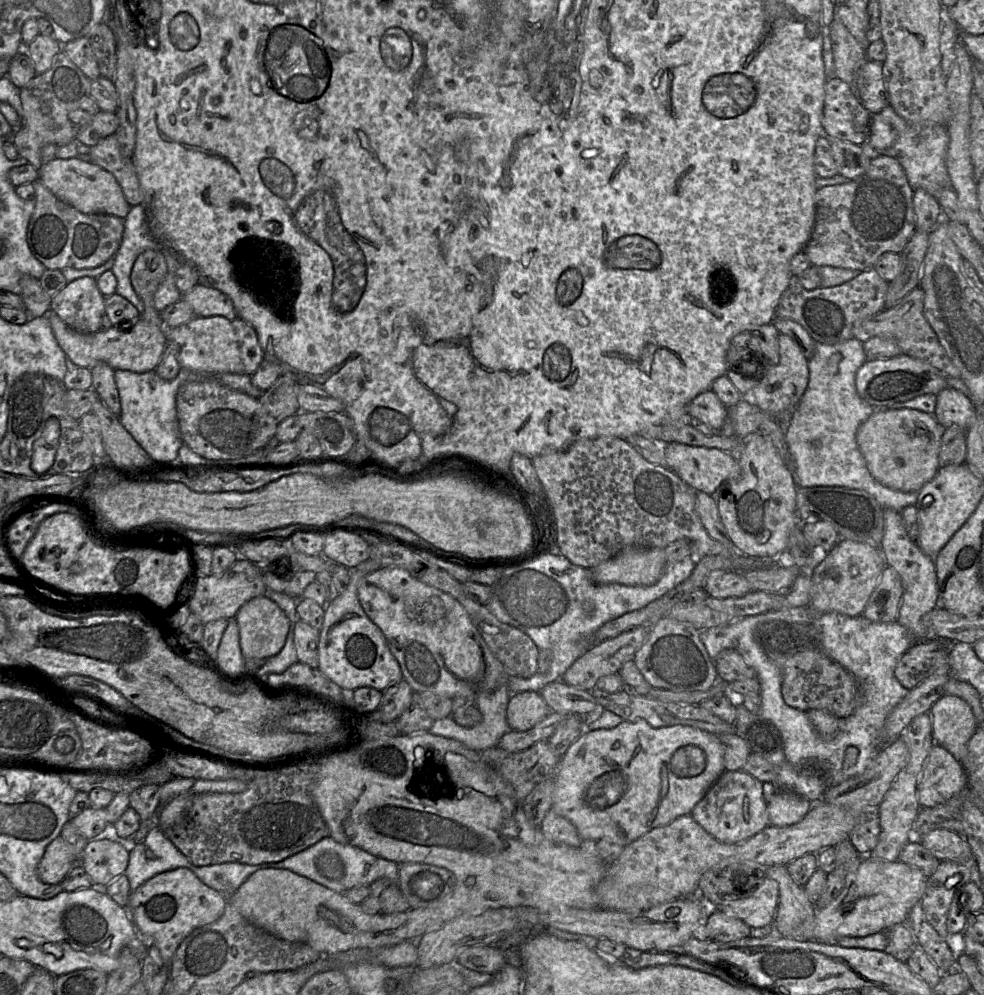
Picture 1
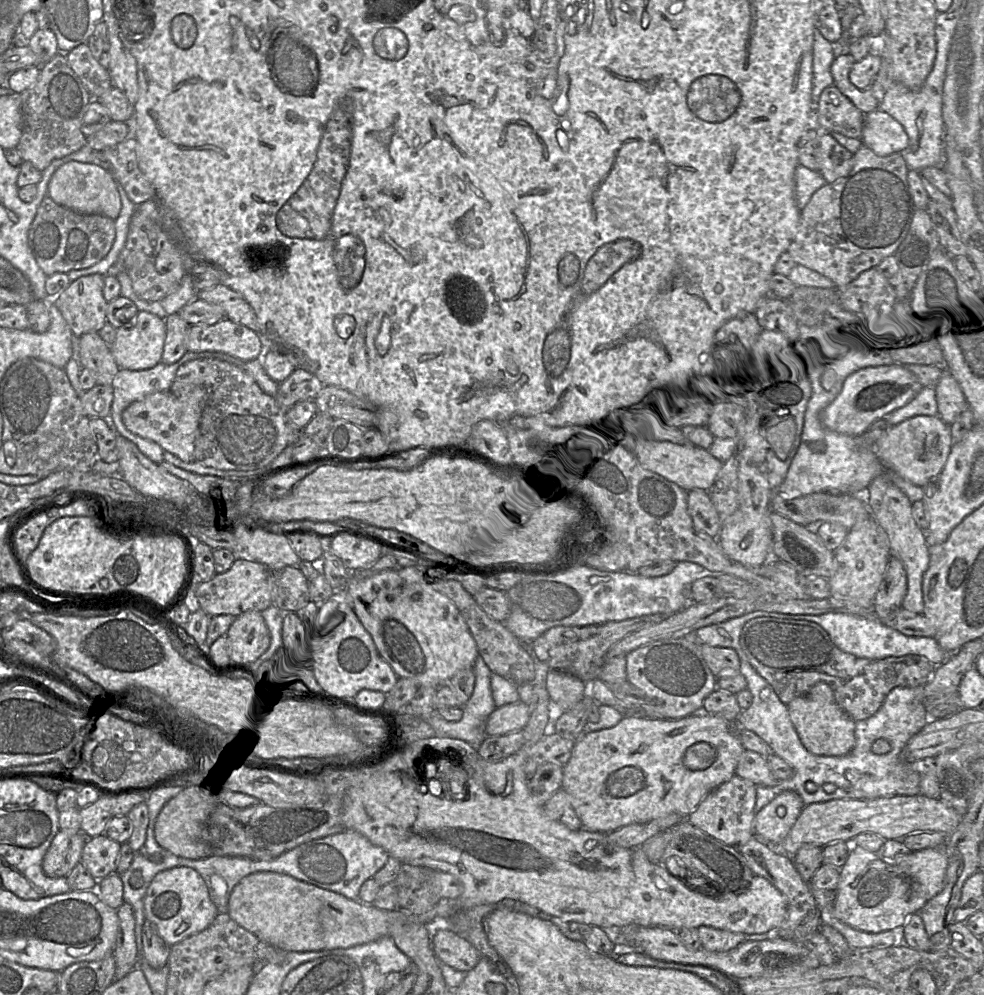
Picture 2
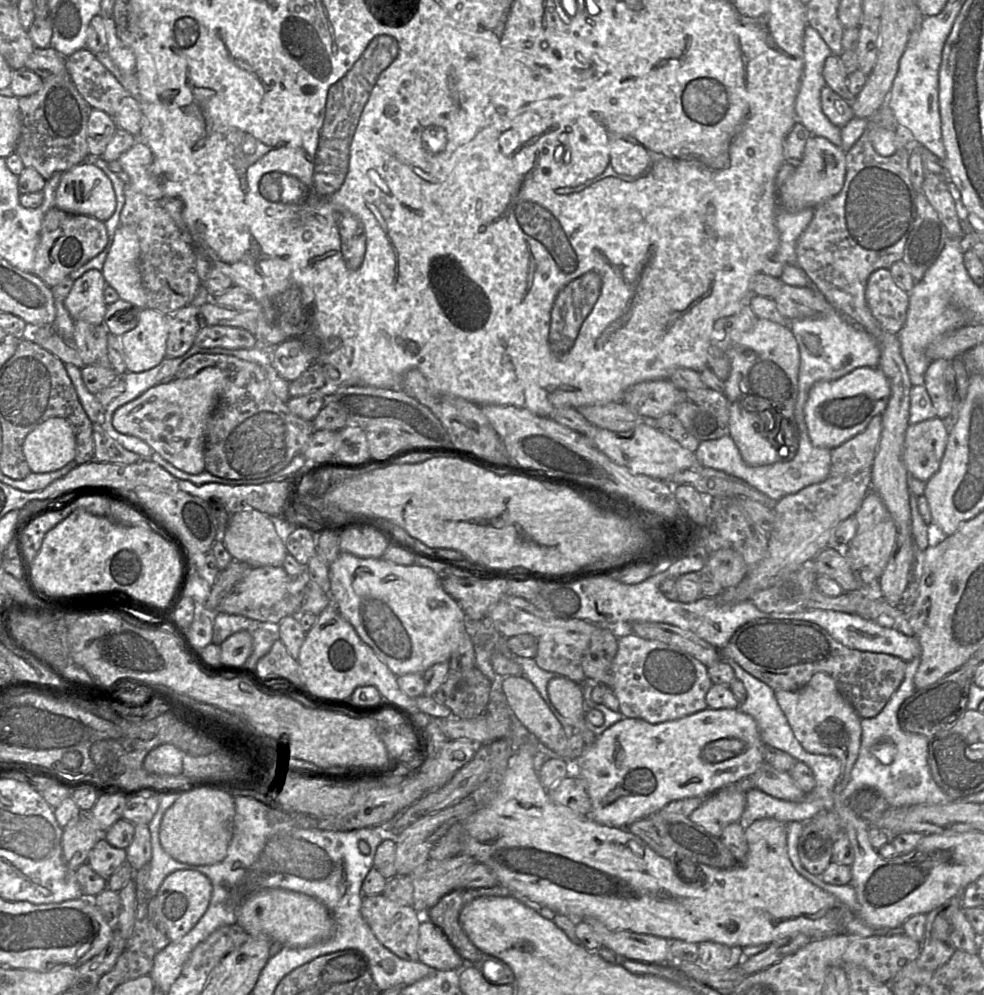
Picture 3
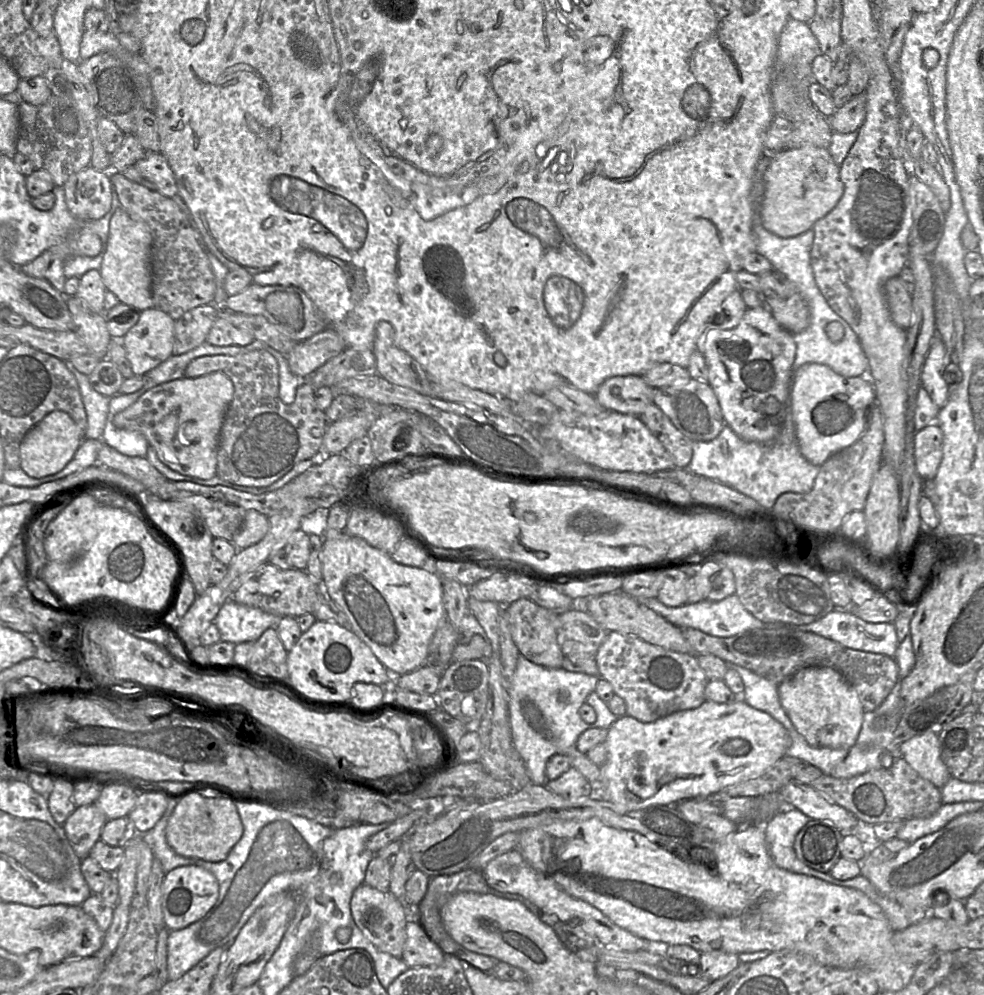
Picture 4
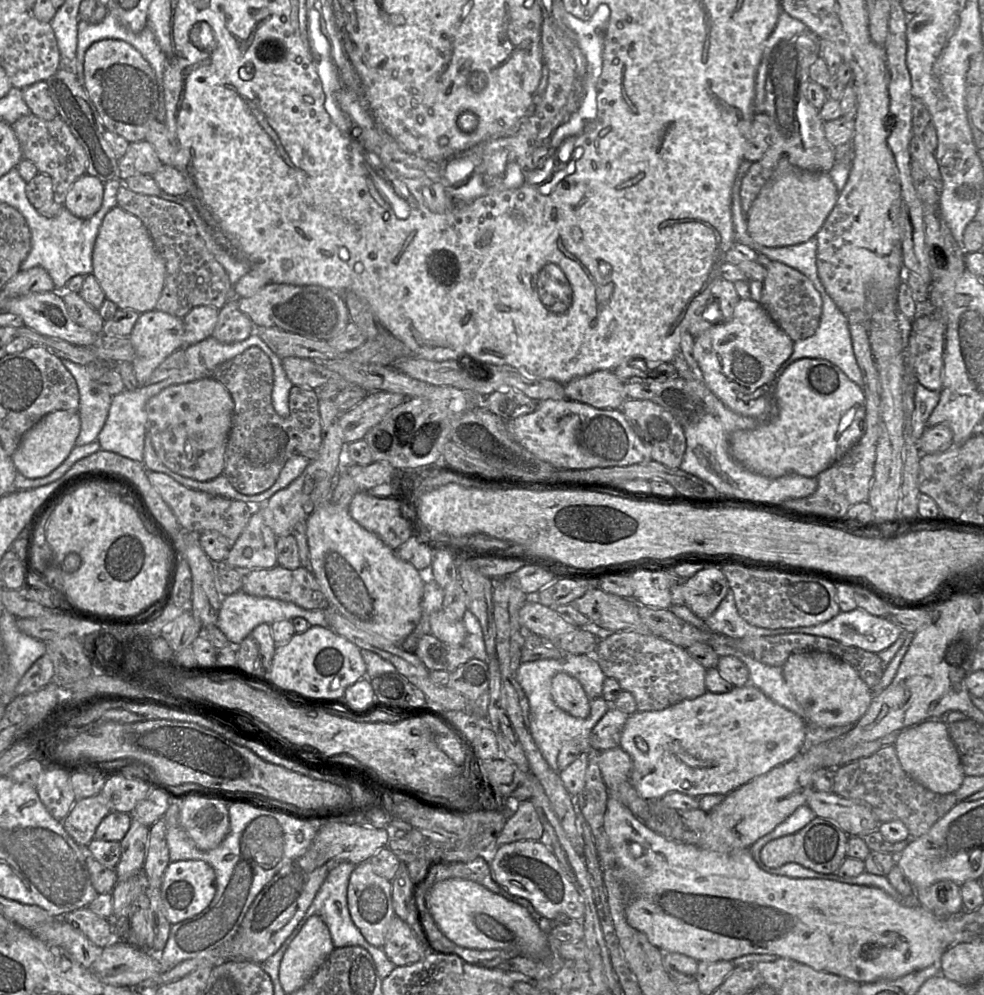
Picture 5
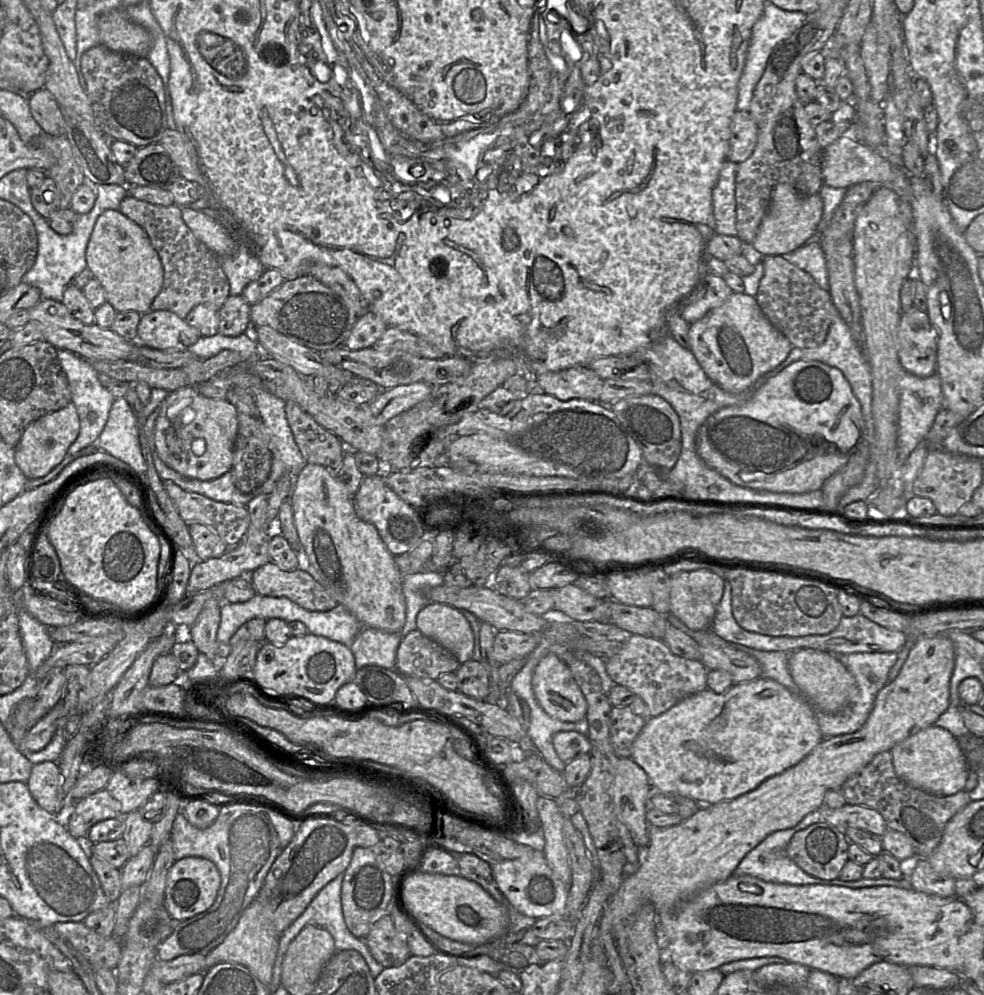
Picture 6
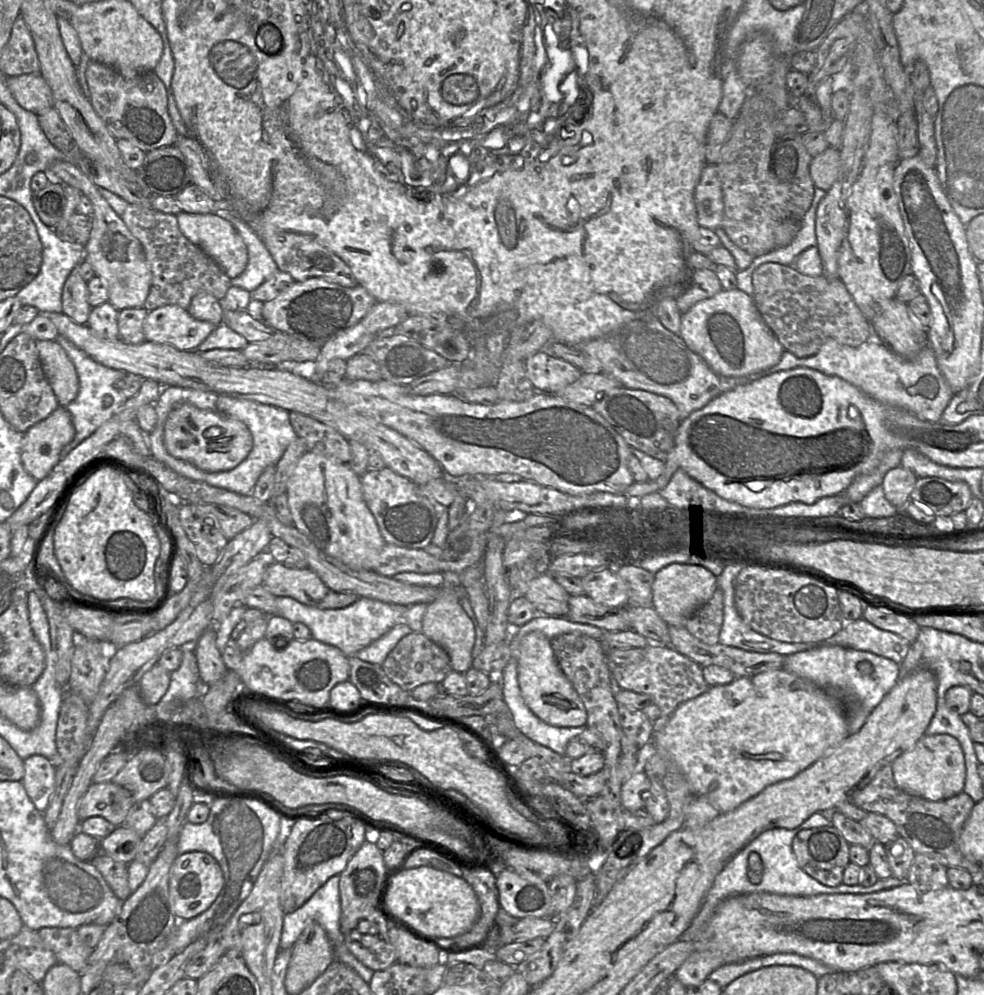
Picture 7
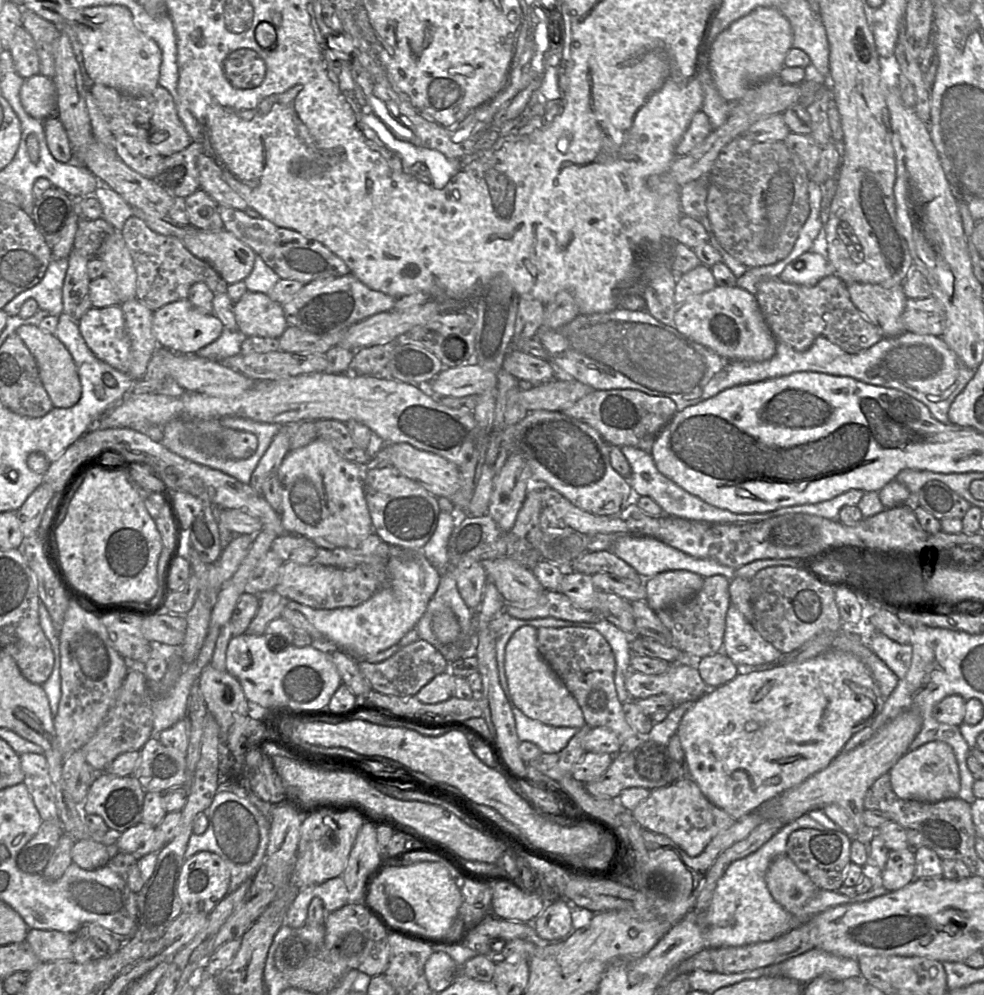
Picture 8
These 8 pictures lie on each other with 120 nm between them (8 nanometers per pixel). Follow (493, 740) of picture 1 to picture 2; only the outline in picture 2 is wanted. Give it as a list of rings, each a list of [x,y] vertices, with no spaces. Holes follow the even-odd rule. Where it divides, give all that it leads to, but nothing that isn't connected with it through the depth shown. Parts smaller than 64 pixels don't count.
[[[482,657],[474,662],[475,685],[473,693],[462,706],[463,715],[459,721],[446,721],[440,730],[440,737],[461,739],[476,749],[487,737],[485,726],[489,715],[497,708],[491,690],[492,671]]]

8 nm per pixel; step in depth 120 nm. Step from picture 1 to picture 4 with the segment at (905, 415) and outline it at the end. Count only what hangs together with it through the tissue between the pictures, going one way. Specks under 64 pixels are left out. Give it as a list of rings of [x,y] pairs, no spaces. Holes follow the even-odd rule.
[[[937,419],[915,434],[916,469],[923,480],[935,478],[943,458],[943,430]]]

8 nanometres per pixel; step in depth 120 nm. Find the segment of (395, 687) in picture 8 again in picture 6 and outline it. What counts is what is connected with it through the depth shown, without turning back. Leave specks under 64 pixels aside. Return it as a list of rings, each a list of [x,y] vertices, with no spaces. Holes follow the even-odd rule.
[[[419,630],[409,632],[396,652],[395,670],[403,677],[437,680],[460,665],[452,653]]]

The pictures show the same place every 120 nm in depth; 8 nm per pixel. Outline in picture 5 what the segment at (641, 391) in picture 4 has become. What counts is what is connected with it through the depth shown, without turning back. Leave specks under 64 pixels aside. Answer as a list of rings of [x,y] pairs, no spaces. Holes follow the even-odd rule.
[[[598,370],[564,384],[566,399],[599,409],[620,409],[628,399],[624,382],[612,370]]]

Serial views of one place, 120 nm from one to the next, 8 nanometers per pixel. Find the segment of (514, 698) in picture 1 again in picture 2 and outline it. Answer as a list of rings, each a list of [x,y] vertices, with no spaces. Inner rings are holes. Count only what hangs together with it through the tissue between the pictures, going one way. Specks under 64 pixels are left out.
[[[521,701],[496,708],[486,721],[486,735],[504,735],[522,730],[529,721],[530,714],[531,707]]]

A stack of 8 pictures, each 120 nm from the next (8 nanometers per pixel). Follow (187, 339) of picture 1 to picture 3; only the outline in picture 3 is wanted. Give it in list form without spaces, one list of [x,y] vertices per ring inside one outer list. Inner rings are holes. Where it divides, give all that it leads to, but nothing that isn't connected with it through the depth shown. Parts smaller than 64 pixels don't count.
[[[202,326],[194,345],[201,348],[250,349],[256,346],[256,337],[243,328],[230,326]]]

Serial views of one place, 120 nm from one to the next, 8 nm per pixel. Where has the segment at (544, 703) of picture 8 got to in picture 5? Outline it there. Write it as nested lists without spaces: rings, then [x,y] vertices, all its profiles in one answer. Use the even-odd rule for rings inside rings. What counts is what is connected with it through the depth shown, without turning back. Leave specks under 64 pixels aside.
[[[559,672],[552,678],[551,695],[559,708],[574,717],[587,718],[591,712],[591,699],[581,683],[568,673]]]

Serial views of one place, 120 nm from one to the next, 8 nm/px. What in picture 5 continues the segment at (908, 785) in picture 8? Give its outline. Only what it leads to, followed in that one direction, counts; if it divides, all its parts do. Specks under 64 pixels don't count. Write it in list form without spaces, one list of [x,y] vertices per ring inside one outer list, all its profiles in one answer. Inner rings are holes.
[[[929,719],[900,731],[894,747],[904,771],[925,788],[939,794],[955,793],[960,788],[966,775],[944,719]]]

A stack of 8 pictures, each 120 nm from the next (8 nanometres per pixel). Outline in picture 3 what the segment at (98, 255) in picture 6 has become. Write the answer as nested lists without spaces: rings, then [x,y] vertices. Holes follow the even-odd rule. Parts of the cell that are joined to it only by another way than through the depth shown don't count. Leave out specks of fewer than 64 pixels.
[[[120,225],[101,272],[106,284],[117,291],[120,299],[143,309],[147,307],[147,297],[139,270],[139,256],[138,237]]]

